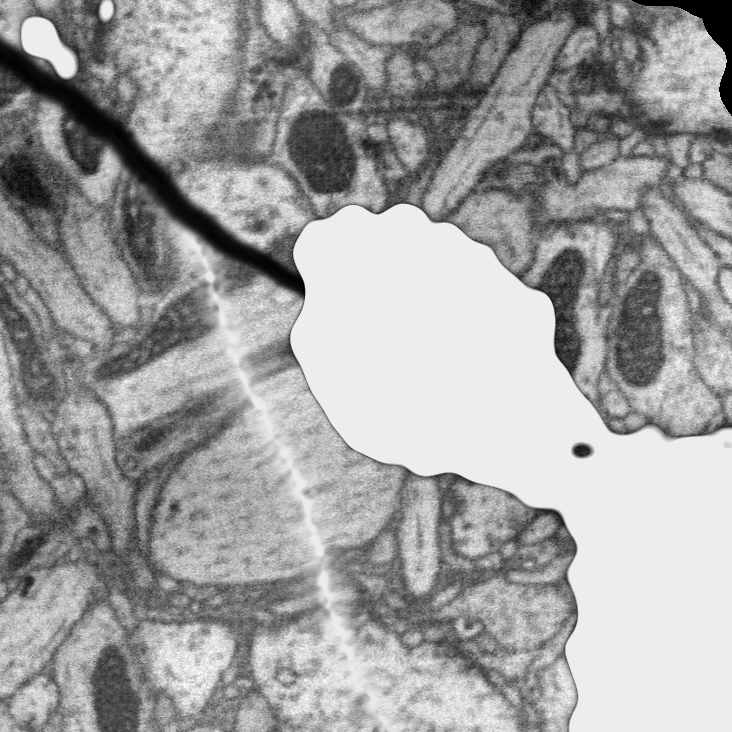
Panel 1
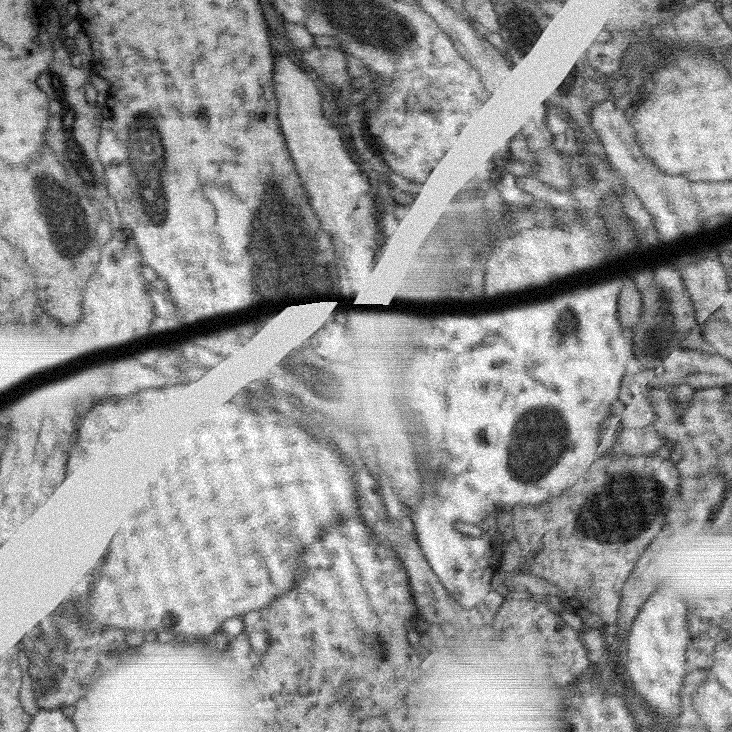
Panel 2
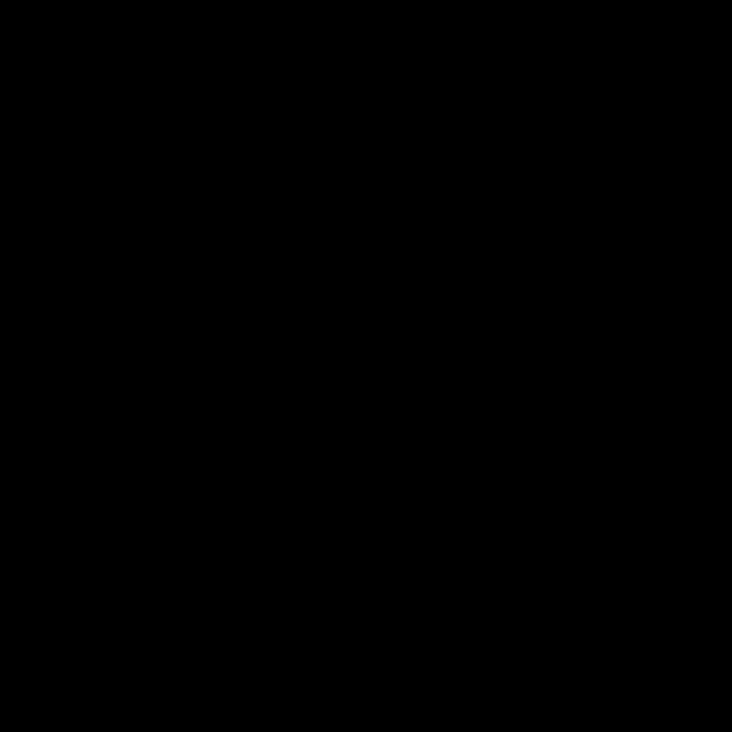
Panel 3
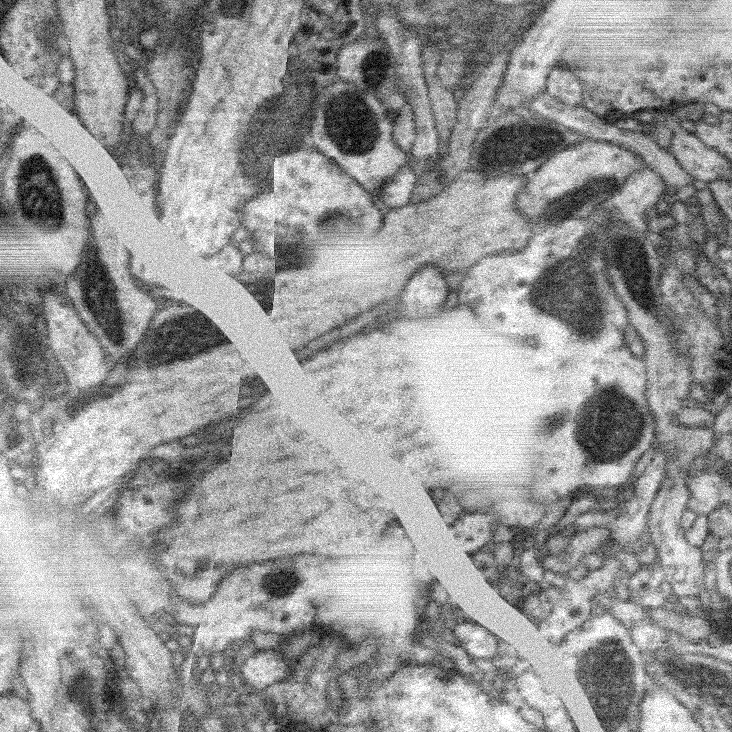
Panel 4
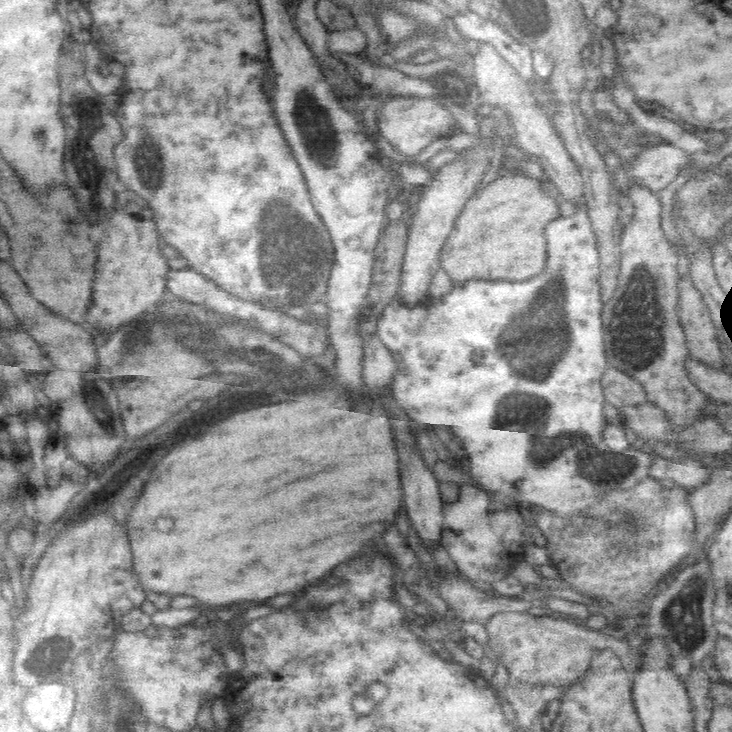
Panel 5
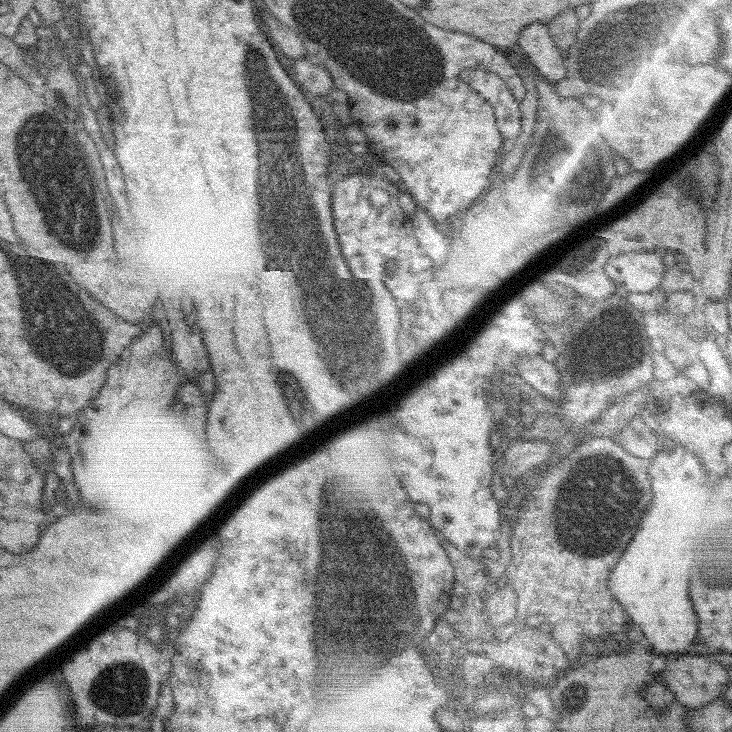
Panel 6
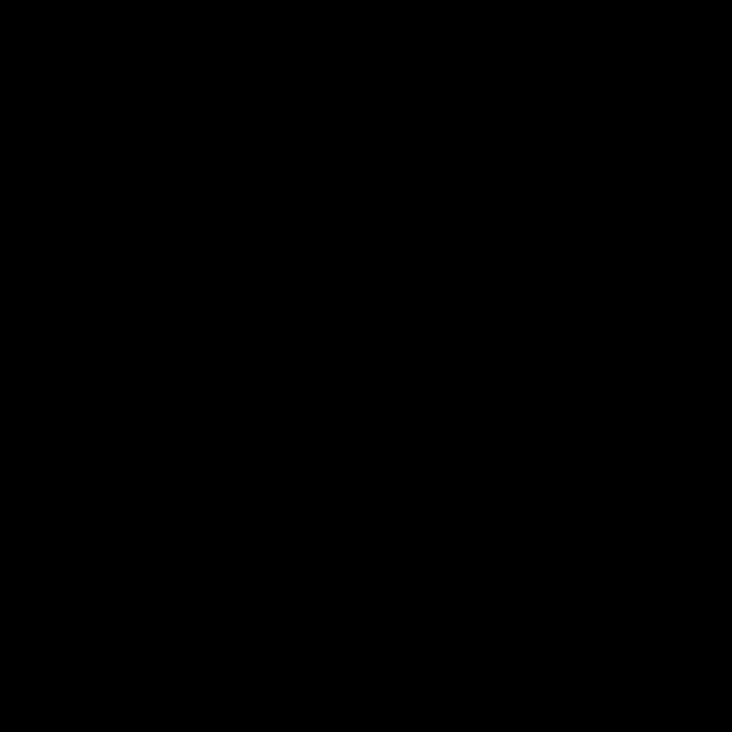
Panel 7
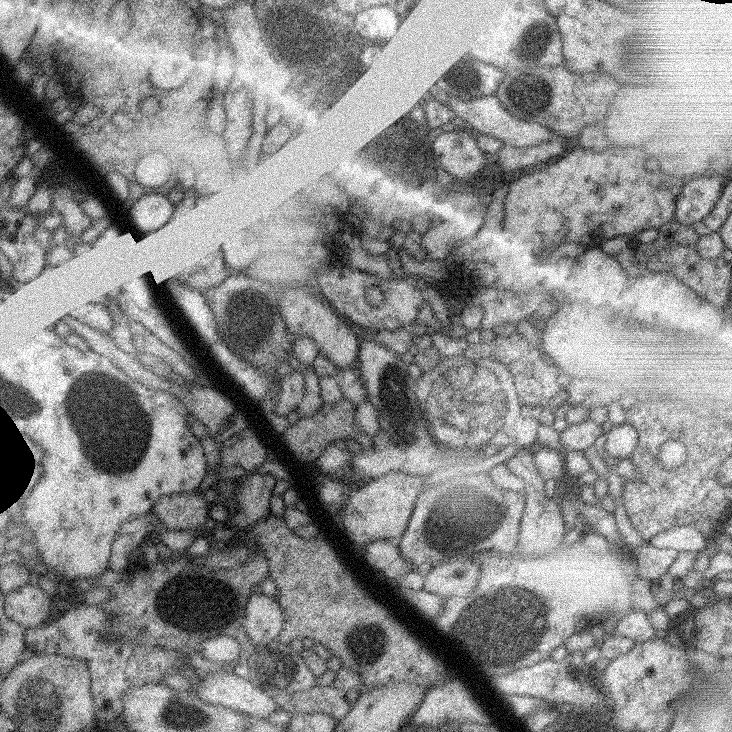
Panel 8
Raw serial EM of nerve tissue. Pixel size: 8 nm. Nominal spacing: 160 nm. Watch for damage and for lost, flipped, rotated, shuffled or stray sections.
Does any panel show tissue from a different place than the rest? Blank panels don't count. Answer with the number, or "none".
8

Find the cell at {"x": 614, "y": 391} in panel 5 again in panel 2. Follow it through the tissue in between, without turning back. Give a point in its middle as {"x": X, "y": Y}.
{"x": 699, "y": 370}

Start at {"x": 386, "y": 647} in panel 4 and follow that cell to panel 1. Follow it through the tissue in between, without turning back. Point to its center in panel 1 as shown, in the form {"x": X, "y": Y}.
{"x": 417, "y": 534}

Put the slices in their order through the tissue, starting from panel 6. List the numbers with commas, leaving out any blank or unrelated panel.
6, 2, 5, 1, 4

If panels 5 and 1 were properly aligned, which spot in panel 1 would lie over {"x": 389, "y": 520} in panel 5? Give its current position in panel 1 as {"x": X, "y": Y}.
{"x": 381, "y": 492}

